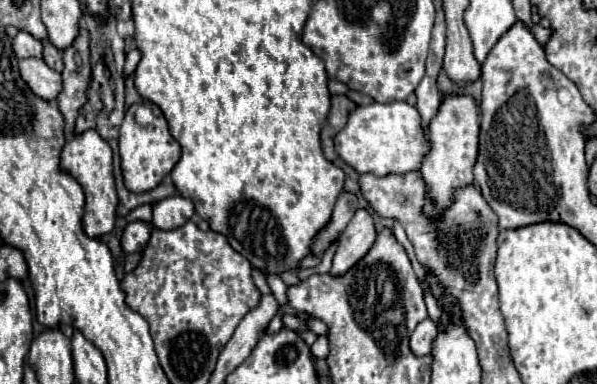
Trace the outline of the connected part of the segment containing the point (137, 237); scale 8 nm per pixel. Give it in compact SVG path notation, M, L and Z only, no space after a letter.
M133 221L125 227L125 233L123 233L123 239L121 239L121 245L123 245L123 251L125 253L139 253L149 237L151 237L151 231L153 231L153 225L149 221Z

